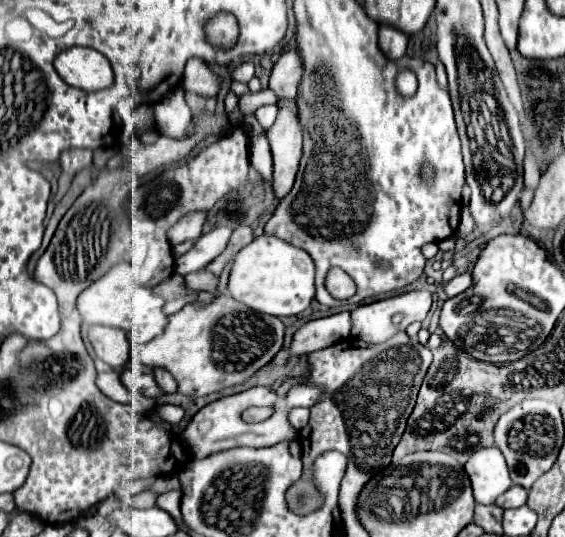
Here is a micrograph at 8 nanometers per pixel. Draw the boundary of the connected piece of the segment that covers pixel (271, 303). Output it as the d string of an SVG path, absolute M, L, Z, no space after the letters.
M263 234L237 252L231 264L227 290L237 302L249 306L255 312L277 318L297 316L315 298L315 264L301 248L295 248L281 238Z

